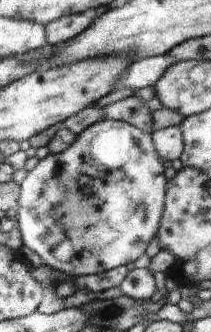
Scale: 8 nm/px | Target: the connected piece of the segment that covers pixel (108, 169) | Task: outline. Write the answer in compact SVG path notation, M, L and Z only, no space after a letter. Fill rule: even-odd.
M106 118L89 126L76 136L75 142L67 150L63 150L59 154L50 153L43 160L39 160L37 166L31 172L28 172L23 182L21 182L17 208L17 226L21 232L24 246L38 254L39 258L43 260L43 265L76 278L82 275L102 274L119 266L132 267L139 257L146 254L147 247L159 231L163 210L165 209L165 194L168 182L167 178L165 178L165 170L164 160L161 160L159 154L156 154L150 132L143 132L143 130L139 130L127 123ZM86 164L87 168L96 168L104 173L99 174L97 179L92 179L91 176L87 176L87 172L83 172L83 165Z

